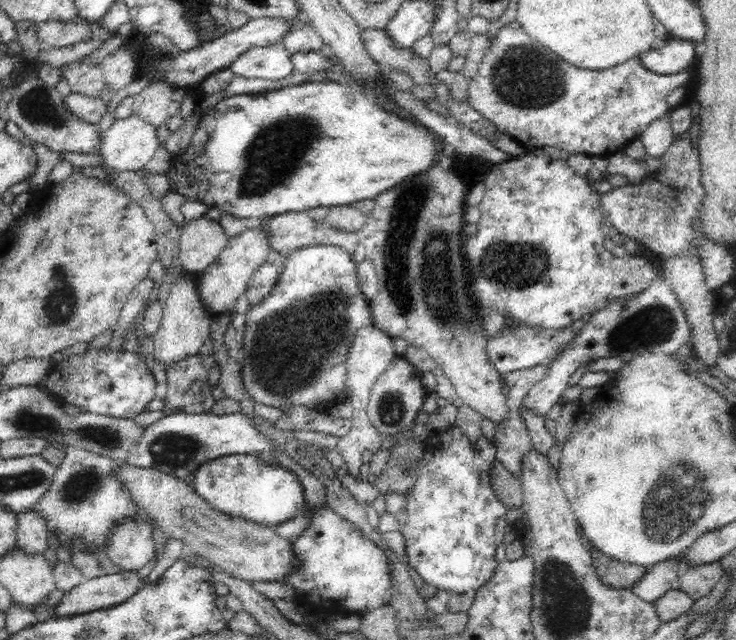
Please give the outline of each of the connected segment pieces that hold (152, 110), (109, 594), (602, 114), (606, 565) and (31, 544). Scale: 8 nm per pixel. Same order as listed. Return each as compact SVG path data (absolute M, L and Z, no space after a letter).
M157 80L133 96L133 114L152 124L154 128L165 124L174 88L167 82Z
M137 571L107 574L80 583L65 592L54 606L54 617L81 615L126 602L143 584Z
M516 20L503 26L486 50L475 77L468 79L468 100L472 108L491 120L502 133L516 139L526 150L554 146L571 154L591 156L622 152L625 145L638 139L650 123L672 110L666 104L669 92L680 86L688 86L688 82L694 78L694 74L687 69L670 75L650 72L642 66L641 55L612 68L592 72L586 68L580 70L527 37L527 32Z
M591 543L587 544L595 575L610 588L631 589L648 571L644 566L608 558Z
M29 510L18 519L17 545L24 553L42 554L48 548L48 534L48 525L38 511Z

